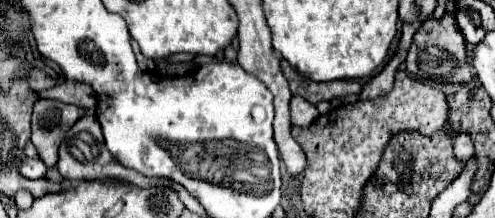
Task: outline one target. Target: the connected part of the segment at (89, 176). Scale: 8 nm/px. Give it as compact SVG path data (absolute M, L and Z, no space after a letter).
M88 115L88 117L80 117L74 127L66 133L62 145L60 145L60 161L58 161L58 171L62 173L64 179L76 179L76 181L94 181L94 179L118 179L124 183L132 183L136 187L154 187L154 185L162 185L164 187L164 179L150 179L142 173L136 173L134 169L128 169L124 165L120 165L112 153L108 153L106 145L104 145L104 137L102 137L102 129L100 123L96 121L96 117Z

